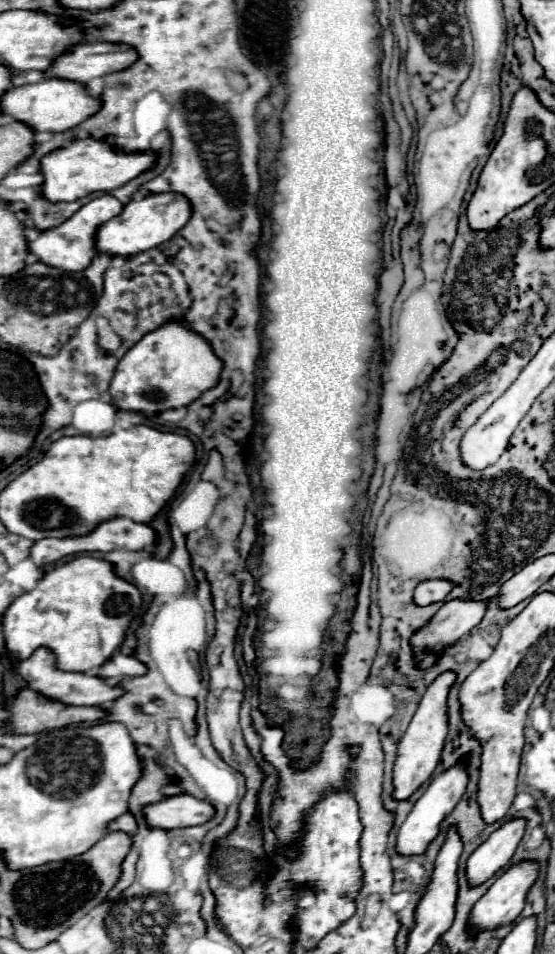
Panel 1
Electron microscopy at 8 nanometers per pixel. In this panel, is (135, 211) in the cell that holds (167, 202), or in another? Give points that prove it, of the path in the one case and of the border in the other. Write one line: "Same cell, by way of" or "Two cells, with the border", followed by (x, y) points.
Same cell, by way of (151, 200)

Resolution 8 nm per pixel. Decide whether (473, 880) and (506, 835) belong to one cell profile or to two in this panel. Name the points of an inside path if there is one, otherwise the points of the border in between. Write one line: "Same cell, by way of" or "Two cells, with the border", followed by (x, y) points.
Same cell, by way of (495, 858)

